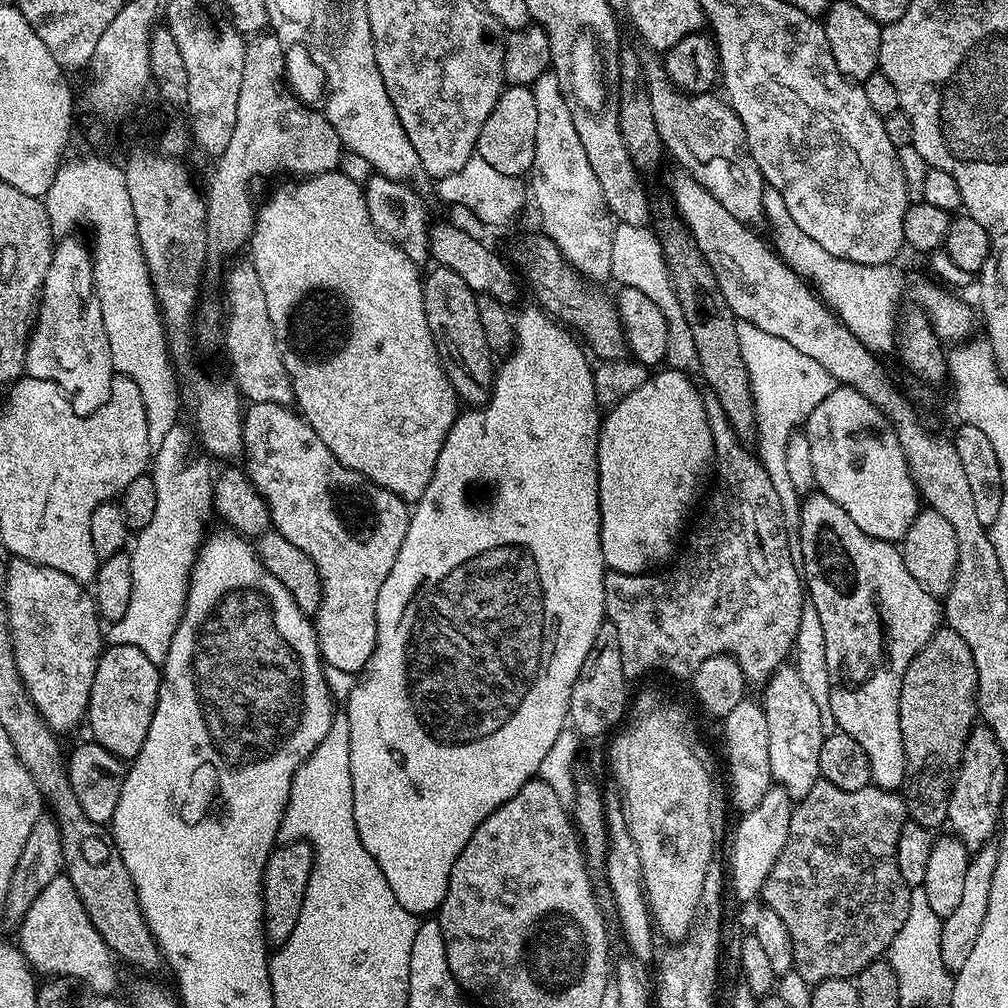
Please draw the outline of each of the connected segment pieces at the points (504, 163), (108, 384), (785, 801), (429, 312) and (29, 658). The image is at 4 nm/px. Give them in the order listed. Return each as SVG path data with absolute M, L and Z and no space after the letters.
M514 84L501 92L490 118L478 134L475 155L481 156L489 166L494 166L498 174L523 177L531 173L534 162L534 134L538 130L538 110L534 103L534 94L526 84Z
M61 239L52 249L50 270L46 270L32 333L28 339L24 371L34 378L42 378L57 384L60 391L68 397L74 411L80 416L89 416L98 411L110 398L114 369L110 342L106 338L106 326L102 326L102 310L96 297L96 283L92 273L92 253L87 247L83 248L78 241L72 239Z
M773 786L762 794L762 802L758 802L754 810L739 817L736 833L732 836L732 864L730 860L730 892L738 899L755 901L759 897L770 870L774 870L774 862L778 862L778 854L782 854L782 846L786 846L793 807L794 802L786 790Z
M433 267L433 272L423 277L424 309L426 322L430 322L430 334L434 334L440 365L456 392L457 401L468 406L483 406L492 396L494 383L494 354L486 346L482 335L482 322L478 322L477 293L466 286L466 281L449 268Z
M19 558L9 563L8 580L2 585L2 592L3 603L8 606L12 653L28 696L53 733L61 734L60 732L68 732L71 728L78 727L88 715L90 686L94 686L94 674L100 661L100 653L106 647L106 640L102 635L102 621L96 610L93 593L74 578L62 574L62 570L31 564L29 560Z

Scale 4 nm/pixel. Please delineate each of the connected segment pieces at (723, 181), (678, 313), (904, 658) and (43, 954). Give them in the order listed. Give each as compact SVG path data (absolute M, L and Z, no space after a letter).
M645 55L642 60L644 83L650 98L650 110L654 110L654 122L660 140L664 144L665 153L669 157L673 156L680 163L679 167L689 176L693 176L710 195L718 198L718 202L722 202L722 206L726 206L726 210L730 210L730 214L734 214L738 222L749 226L761 223L764 220L764 189L766 187L764 175L760 173L758 162L754 162L750 154L746 130L738 114L732 109L732 105L721 99L719 95L716 97L716 94L689 94L675 88L664 75L663 63L655 55L652 56Z
M617 223L614 227L614 247L610 257L611 279L617 280L620 288L637 288L646 294L662 310L666 318L666 350L664 364L671 371L691 373L698 365L698 346L694 346L694 334L690 334L690 322L682 314L682 306L668 279L668 267L664 261L664 252L655 231L635 224Z
M816 490L811 494L803 497L804 505L800 508L800 548L798 544L798 555L803 561L802 583L806 589L806 596L809 601L814 604L818 610L819 621L822 622L822 633L826 646L826 670L828 671L828 694L830 698L830 710L833 711L836 719L836 727L841 732L850 734L850 738L854 738L854 742L858 742L858 746L862 746L862 750L866 750L866 754L870 758L870 774L872 775L872 784L877 788L885 788L891 792L903 789L904 775L906 774L906 754L904 753L904 743L902 742L902 726L900 725L900 691L902 690L902 678L906 674L906 666L912 656L912 636L884 636L888 634L888 626L882 618L880 612L874 612L870 596L872 596L872 588L880 588L880 582L890 580L888 576L902 576L900 566L906 566L903 551L891 540L876 540L868 536L858 528L847 516L842 506L832 501L830 497L823 492Z
M68 875L54 878L42 894L34 898L18 928L18 947L37 973L48 972L44 974L52 978L85 980L98 996L111 996L117 991L117 957L106 946L102 934L98 934L94 922L90 922L90 914L86 914L86 906L82 906L82 898L78 898L78 890L74 890L74 882L70 882Z

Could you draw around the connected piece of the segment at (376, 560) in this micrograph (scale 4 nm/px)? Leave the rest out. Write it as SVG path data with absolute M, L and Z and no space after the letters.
M258 402L248 404L243 417L242 460L248 463L246 473L249 482L265 500L271 527L291 545L298 546L318 570L321 602L314 615L314 627L320 659L334 670L359 674L363 672L366 662L370 662L370 654L374 654L378 590L382 590L382 582L386 582L386 574L390 574L394 558L398 558L398 550L402 550L408 529L409 505L398 498L398 494L342 466L342 462L330 454L326 442L314 434L299 411L274 402Z

